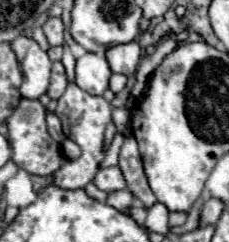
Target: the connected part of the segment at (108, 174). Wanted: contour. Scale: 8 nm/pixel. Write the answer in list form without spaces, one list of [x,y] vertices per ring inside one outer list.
[[[111,166],[111,168],[103,168],[97,172],[95,176],[95,186],[105,190],[105,192],[115,192],[115,190],[123,190],[127,186],[125,178],[123,178],[123,172],[117,168],[117,166]]]

